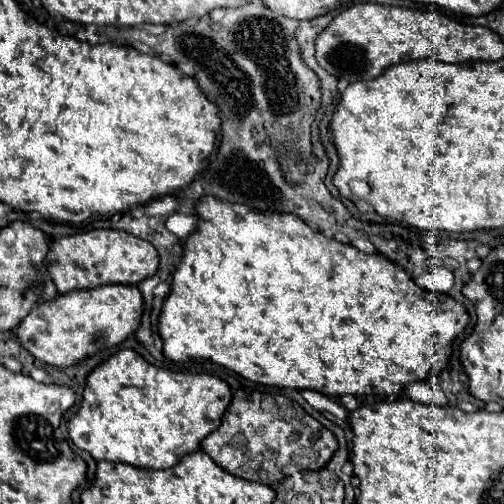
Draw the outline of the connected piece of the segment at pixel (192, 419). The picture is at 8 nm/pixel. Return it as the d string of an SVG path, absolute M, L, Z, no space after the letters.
M120 350L102 362L86 380L84 398L78 414L68 422L72 442L90 452L96 460L124 462L138 468L168 470L174 468L186 454L200 450L202 440L220 428L226 406L232 402L228 384L210 374L182 374L148 364L134 350Z

